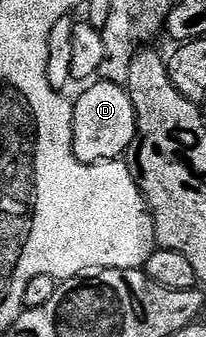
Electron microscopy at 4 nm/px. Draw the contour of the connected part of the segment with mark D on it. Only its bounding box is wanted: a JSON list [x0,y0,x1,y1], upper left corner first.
[73,81,138,165]

